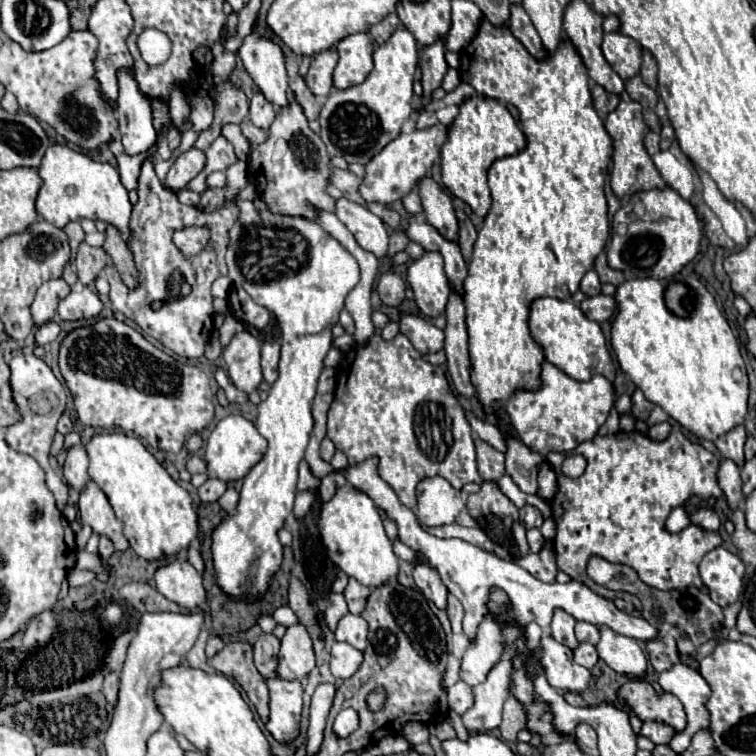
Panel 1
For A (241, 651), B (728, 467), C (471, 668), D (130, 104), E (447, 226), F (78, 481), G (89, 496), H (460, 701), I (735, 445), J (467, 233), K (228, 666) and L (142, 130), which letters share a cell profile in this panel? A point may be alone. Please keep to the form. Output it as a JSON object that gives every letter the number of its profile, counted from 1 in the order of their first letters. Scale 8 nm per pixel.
{"A":1,"B":2,"C":3,"D":4,"E":5,"F":6,"G":7,"H":8,"I":9,"J":10,"K":1,"L":4}

